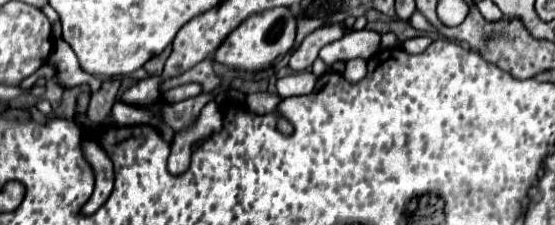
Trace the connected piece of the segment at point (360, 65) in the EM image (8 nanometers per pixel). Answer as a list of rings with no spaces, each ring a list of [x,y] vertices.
[[[351,59],[351,61],[345,63],[343,77],[345,77],[347,81],[357,83],[357,81],[361,81],[361,79],[365,77],[365,73],[367,73],[367,63],[365,63],[365,59]]]

